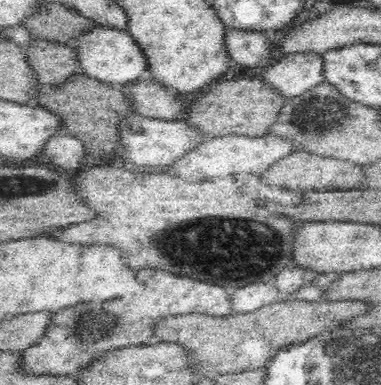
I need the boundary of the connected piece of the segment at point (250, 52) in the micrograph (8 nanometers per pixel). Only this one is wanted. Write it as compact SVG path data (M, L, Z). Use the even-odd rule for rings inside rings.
M228 29L224 46L230 60L245 67L262 67L270 60L270 40L262 31Z

